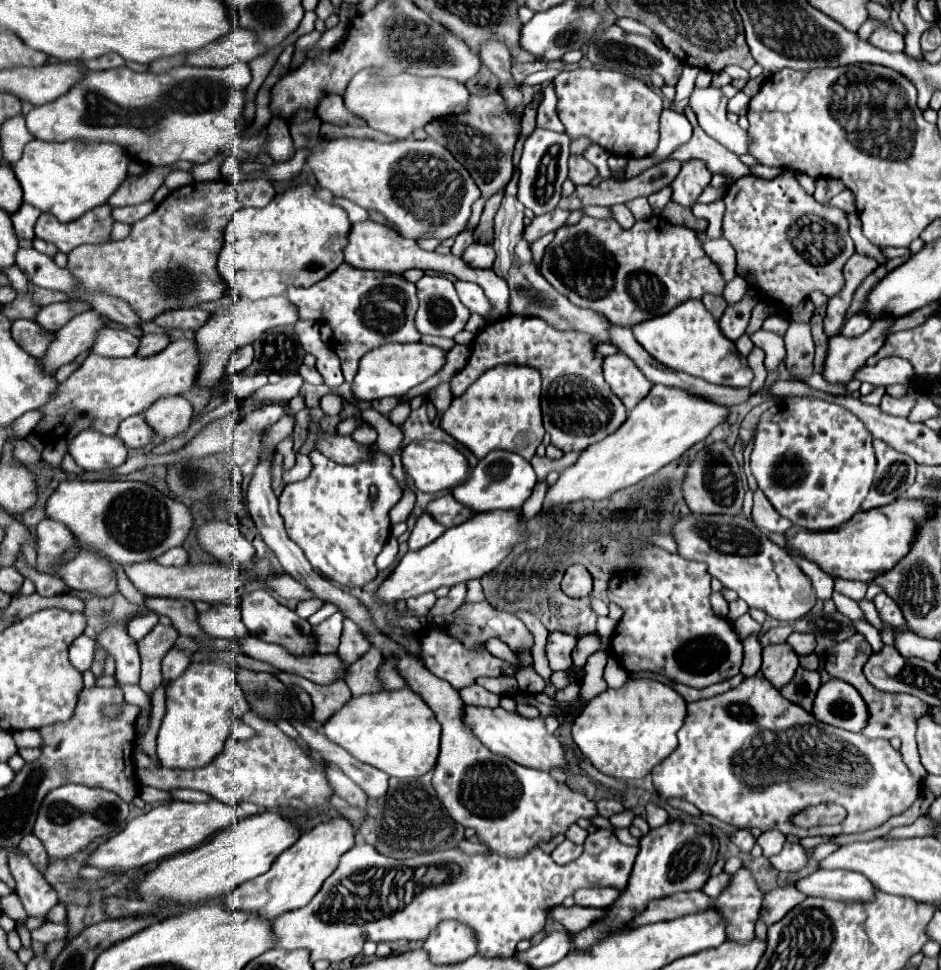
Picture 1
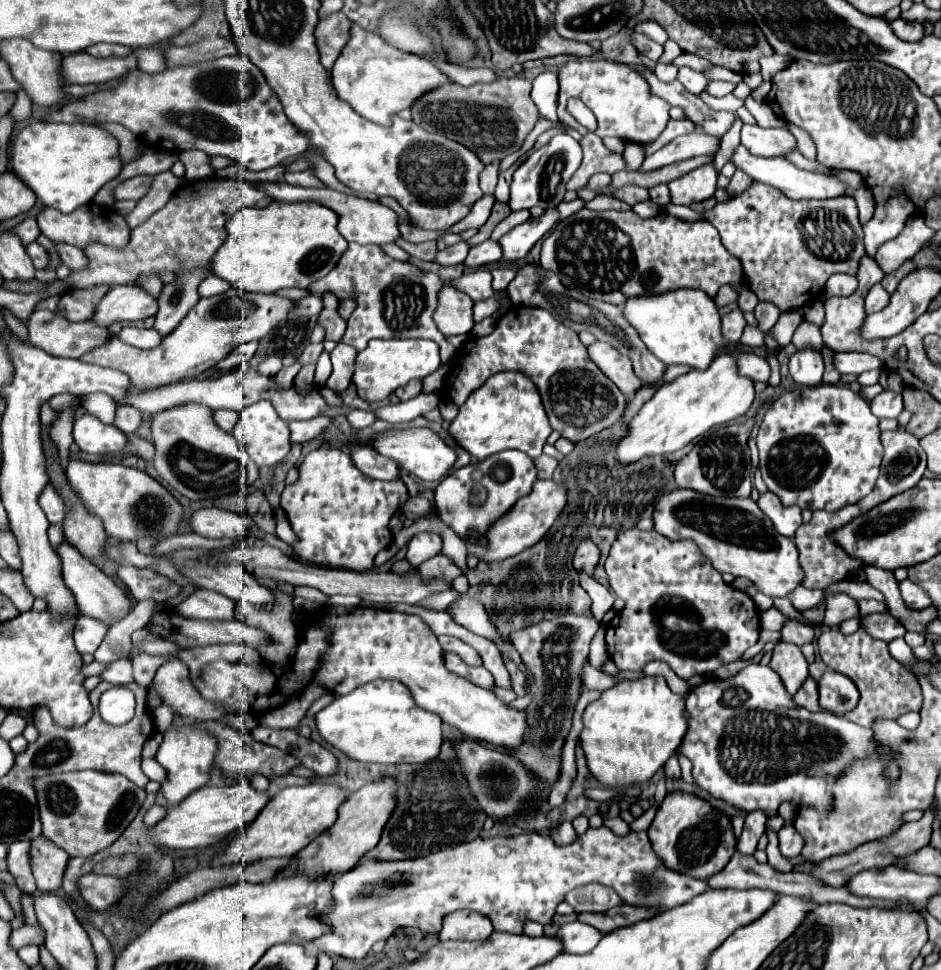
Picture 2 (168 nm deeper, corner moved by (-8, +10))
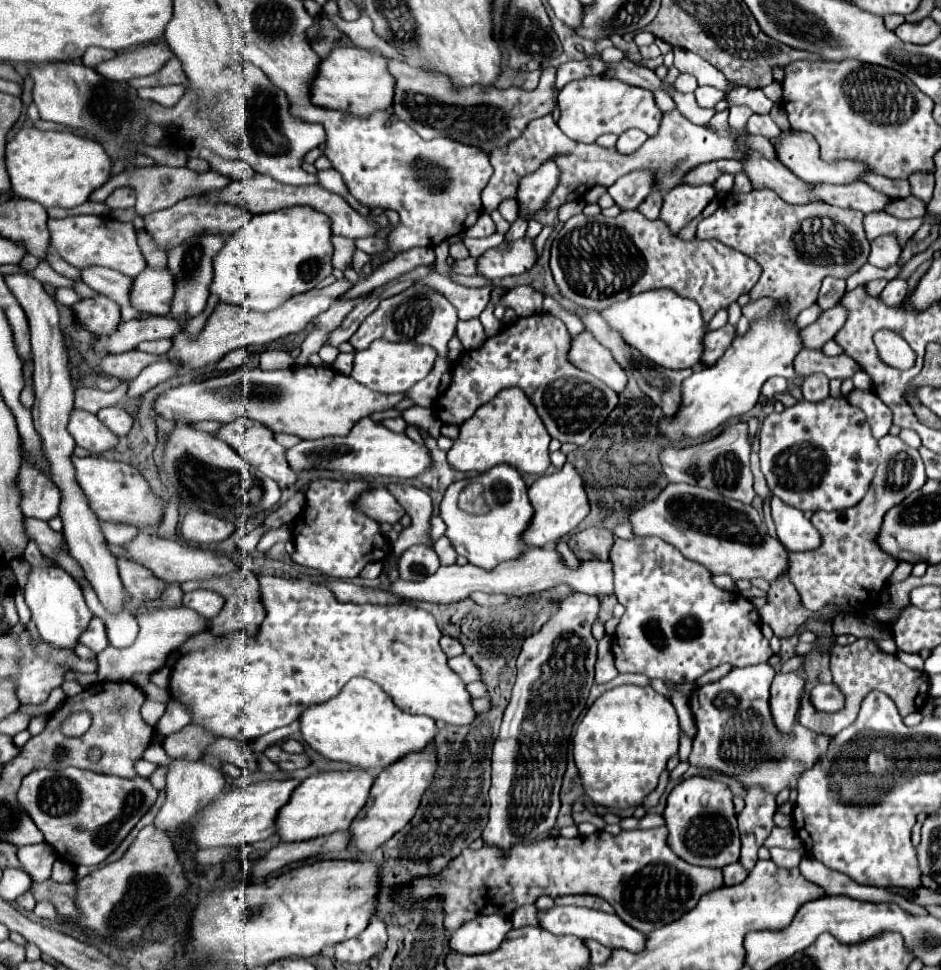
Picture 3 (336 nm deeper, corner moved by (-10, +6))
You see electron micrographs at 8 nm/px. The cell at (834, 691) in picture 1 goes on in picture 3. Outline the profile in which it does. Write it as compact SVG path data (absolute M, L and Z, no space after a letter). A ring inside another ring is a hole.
M830 682L830 684L816 684L810 690L810 698L816 710L822 712L840 712L846 704L846 696L842 694L842 690Z

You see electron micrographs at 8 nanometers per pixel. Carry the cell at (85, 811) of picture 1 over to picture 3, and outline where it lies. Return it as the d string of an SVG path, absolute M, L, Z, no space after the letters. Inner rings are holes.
M80 768L34 770L18 790L22 808L30 812L58 858L78 866L104 862L156 802L158 792L146 778L118 778Z

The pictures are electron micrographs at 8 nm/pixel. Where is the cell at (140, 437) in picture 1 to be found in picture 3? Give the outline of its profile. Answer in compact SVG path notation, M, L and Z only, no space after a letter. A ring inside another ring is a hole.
M118 406L102 408L102 410L98 412L98 418L100 418L116 436L126 436L126 434L130 432L130 428L132 428L132 422L134 422L134 418L132 418L126 410L122 410L122 408L118 408Z

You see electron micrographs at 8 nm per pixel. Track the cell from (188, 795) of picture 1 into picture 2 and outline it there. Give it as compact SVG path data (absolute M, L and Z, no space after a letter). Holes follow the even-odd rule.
M154 758L142 760L142 770L144 770L144 774L146 774L150 780L156 780L156 782L164 782L164 778L166 778L166 770L164 770Z

